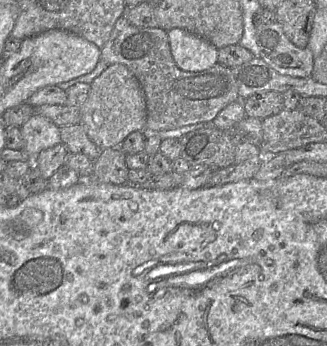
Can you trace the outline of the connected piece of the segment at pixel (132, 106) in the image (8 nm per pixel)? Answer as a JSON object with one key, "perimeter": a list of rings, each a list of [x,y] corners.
{"perimeter":[[[123,64],[107,66],[91,83],[87,100],[80,106],[81,124],[101,149],[117,148],[134,131],[145,128],[147,111],[144,92],[134,74]]]}

